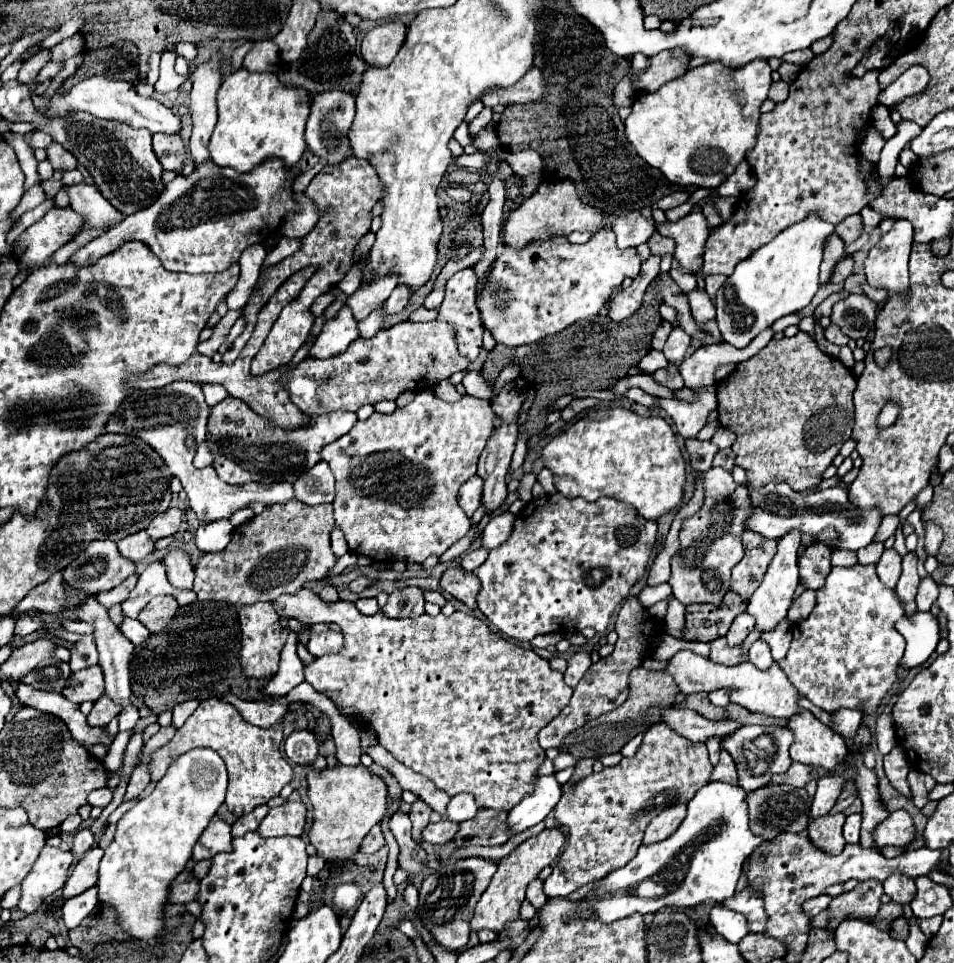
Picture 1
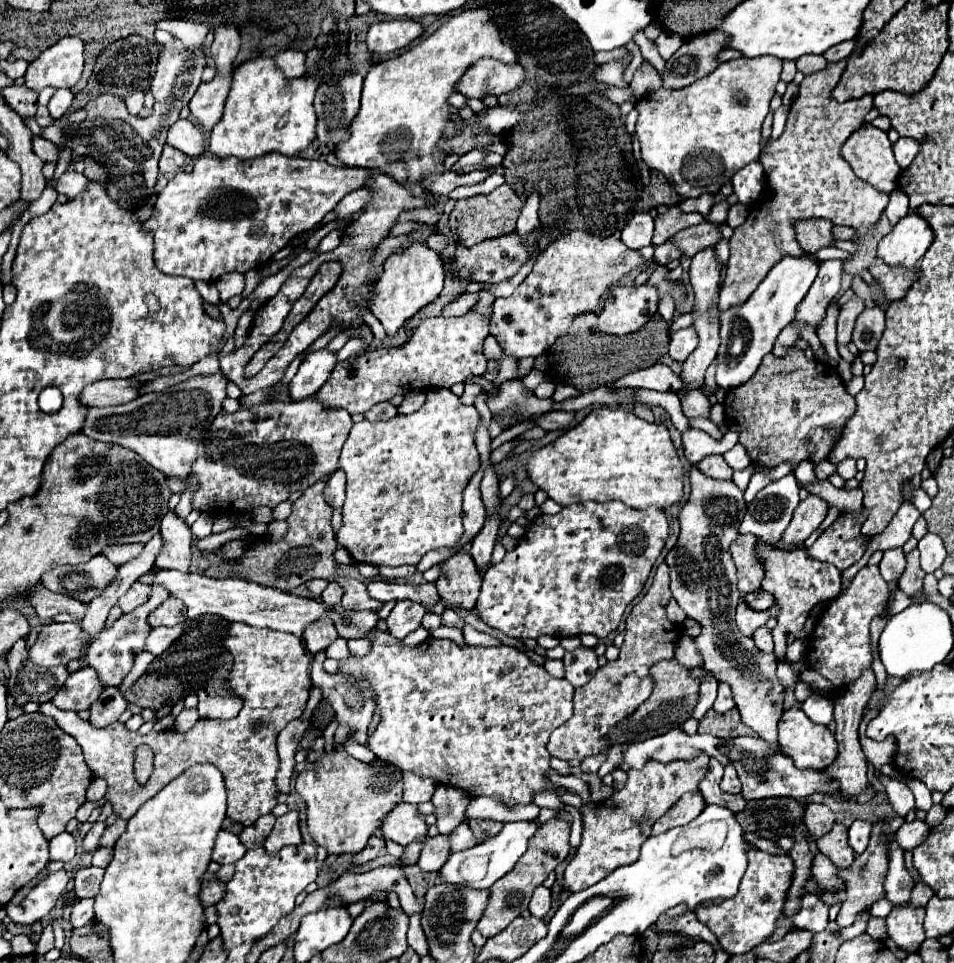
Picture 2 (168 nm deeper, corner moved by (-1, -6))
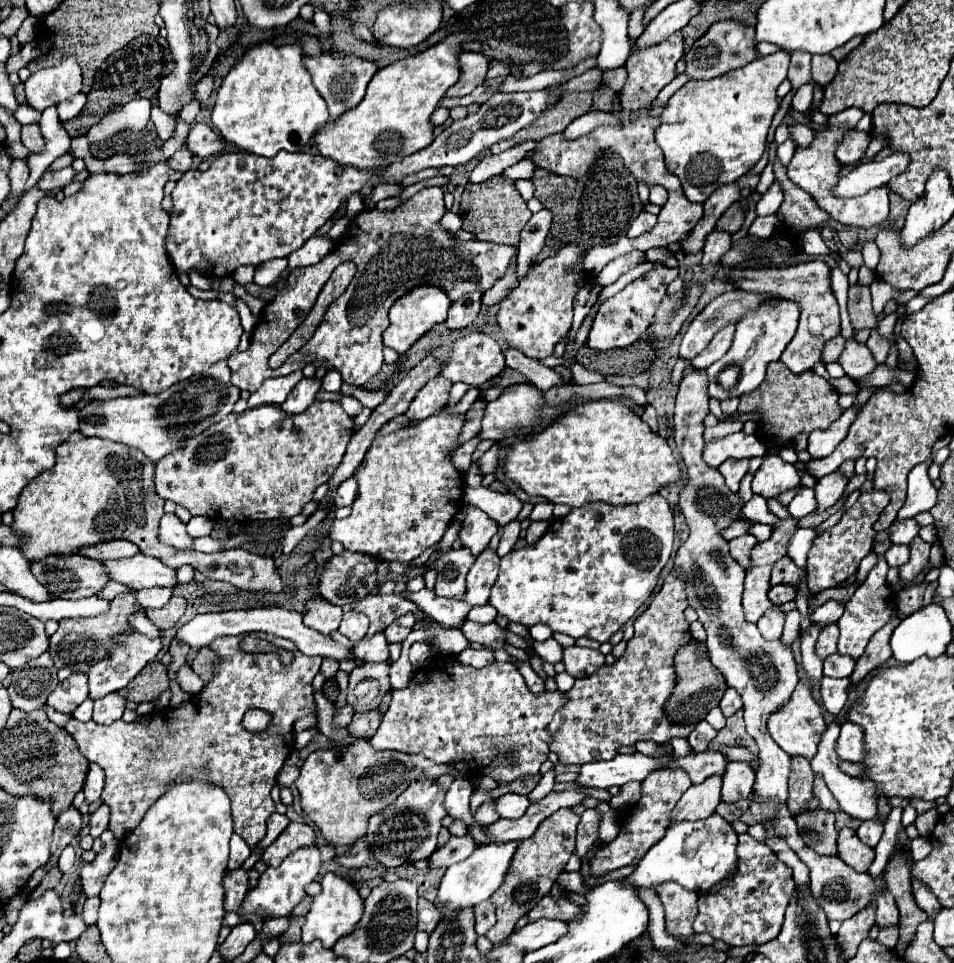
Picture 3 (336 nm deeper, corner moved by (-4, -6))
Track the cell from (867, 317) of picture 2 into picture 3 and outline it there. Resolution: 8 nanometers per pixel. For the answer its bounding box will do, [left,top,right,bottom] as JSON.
[867,328,889,364]

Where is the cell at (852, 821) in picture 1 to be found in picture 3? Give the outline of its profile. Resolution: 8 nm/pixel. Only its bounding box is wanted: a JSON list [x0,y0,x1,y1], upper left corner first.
[857,820,883,848]

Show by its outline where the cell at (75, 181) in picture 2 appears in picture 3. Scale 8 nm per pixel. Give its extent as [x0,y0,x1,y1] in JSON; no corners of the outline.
[37,168,75,190]

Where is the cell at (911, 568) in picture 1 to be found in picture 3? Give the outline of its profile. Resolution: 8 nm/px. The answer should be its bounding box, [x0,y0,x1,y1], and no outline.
[899,536,931,582]

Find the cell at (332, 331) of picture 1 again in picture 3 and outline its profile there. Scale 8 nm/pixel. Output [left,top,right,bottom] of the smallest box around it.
[281,378,321,414]

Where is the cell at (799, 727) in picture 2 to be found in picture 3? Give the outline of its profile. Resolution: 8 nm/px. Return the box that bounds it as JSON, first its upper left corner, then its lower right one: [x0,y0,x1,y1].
[767,684,825,758]

